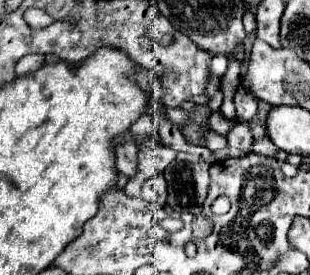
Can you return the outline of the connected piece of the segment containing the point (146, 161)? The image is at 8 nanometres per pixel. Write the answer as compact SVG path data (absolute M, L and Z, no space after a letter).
M155 141L145 143L145 145L139 149L139 167L137 167L137 173L135 173L135 177L129 179L127 187L131 187L131 189L141 189L141 185L143 185L149 177L165 171L165 167L171 163L171 159L177 157L177 153L179 153L179 151L175 151L175 149L171 149L171 147L165 147L165 145L155 147Z

